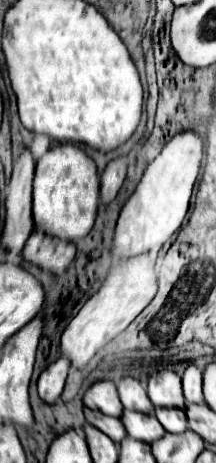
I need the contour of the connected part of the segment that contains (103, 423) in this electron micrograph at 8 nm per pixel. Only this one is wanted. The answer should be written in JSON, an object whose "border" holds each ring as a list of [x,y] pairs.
{"border":[[[84,407],[84,417],[86,417],[86,421],[88,421],[90,425],[94,425],[94,427],[100,429],[102,433],[106,433],[106,435],[108,435],[112,441],[116,441],[116,443],[120,443],[120,441],[126,437],[124,425],[122,425],[122,421],[116,419],[116,417],[108,417],[108,415],[104,415],[104,413],[100,413],[100,411],[92,411],[92,409],[88,409],[88,407]]]}

